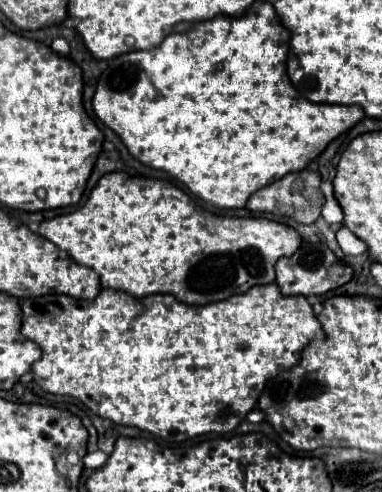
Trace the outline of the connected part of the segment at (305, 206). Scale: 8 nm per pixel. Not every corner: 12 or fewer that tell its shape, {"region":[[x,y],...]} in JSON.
{"region":[[318,171],[256,191],[248,209],[314,223],[324,195]]}

